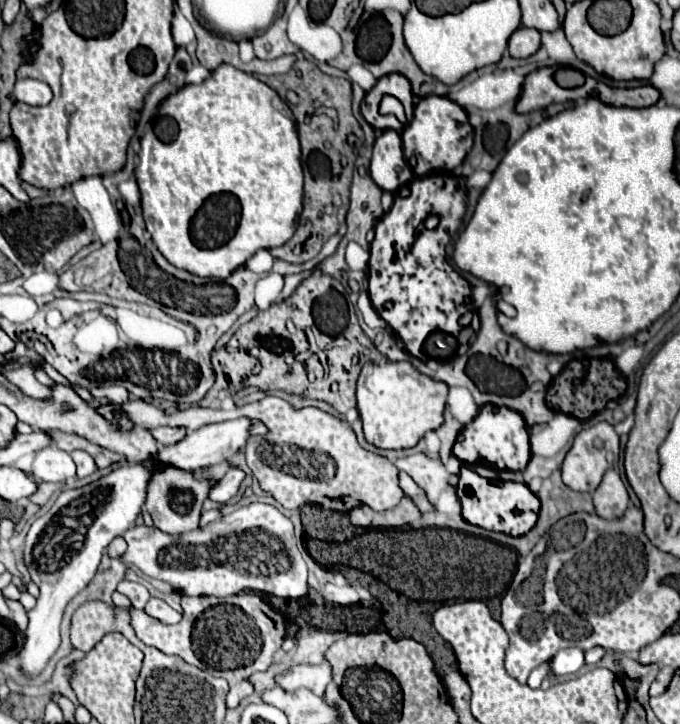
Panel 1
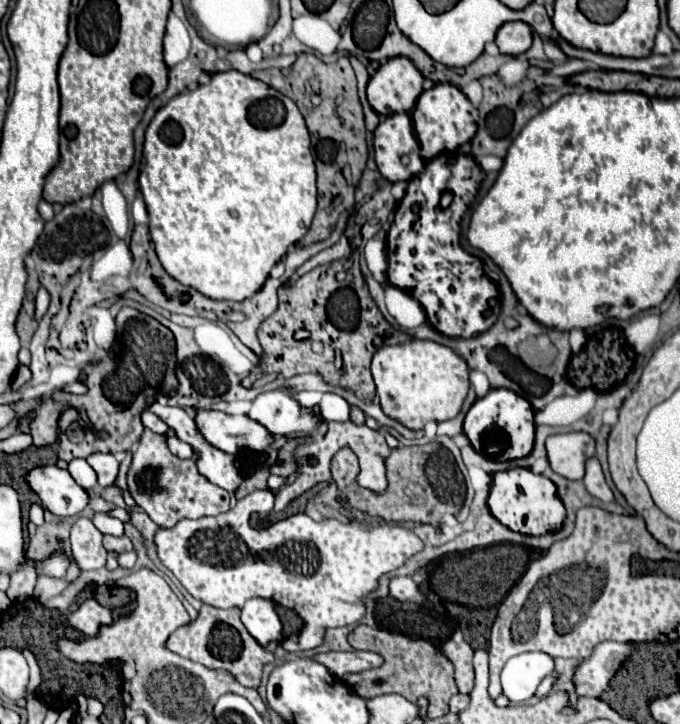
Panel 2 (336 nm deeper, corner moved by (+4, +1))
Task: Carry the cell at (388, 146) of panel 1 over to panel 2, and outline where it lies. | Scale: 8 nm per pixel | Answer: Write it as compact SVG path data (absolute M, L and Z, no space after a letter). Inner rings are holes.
M406 112L392 114L378 124L374 132L374 154L378 170L390 182L410 180L420 174L424 160L420 156L412 120ZM402 156L408 156L408 164L402 164Z

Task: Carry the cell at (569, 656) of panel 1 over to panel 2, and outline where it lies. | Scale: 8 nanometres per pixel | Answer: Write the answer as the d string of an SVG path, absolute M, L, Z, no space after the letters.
M526 652L510 658L502 670L502 694L510 704L520 704L534 696L536 686L552 674L554 662L548 654Z

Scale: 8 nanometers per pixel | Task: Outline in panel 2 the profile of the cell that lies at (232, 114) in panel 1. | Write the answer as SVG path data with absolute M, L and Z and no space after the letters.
M236 70L218 72L212 76L212 80L204 86L198 86L196 90L184 92L174 96L166 106L162 106L156 116L152 118L150 126L146 128L146 140L144 140L144 158L146 166L140 172L140 190L146 202L148 216L150 216L150 234L152 242L156 246L156 254L164 266L164 270L176 278L180 284L190 286L212 300L234 300L242 302L254 294L258 294L272 270L272 266L288 252L292 244L296 244L310 228L310 222L316 212L316 166L310 150L310 132L306 128L304 116L300 114L298 106L272 86L240 74Z

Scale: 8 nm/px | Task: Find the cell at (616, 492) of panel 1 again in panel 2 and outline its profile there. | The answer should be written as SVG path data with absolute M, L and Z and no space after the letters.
M588 458L586 462L586 474L582 478L586 490L596 496L598 500L602 502L612 502L614 500L614 494L612 490L608 488L606 480L604 480L604 474L602 474L602 468L600 468L600 462L596 458Z

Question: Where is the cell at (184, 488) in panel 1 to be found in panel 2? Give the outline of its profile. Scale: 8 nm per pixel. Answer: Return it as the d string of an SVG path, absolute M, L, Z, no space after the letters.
M144 430L140 438L140 448L132 454L132 466L128 472L128 490L132 492L136 504L148 512L148 516L162 528L172 528L184 518L218 516L228 512L230 492L212 486L198 470L196 462L182 460L168 450L166 436L152 430Z

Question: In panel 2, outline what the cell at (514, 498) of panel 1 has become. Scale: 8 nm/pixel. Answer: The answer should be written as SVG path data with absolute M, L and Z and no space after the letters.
M510 468L504 472L496 472L490 488L488 506L494 518L498 518L504 526L520 534L544 536L556 532L564 524L564 504L556 494L554 482L546 476L534 474L528 468Z

